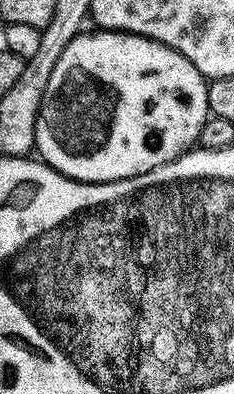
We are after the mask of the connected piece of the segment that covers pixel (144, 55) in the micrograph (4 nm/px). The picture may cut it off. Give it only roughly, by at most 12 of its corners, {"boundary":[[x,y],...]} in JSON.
{"boundary":[[76,35],[36,154],[81,183],[175,161],[205,76],[159,41]]}

